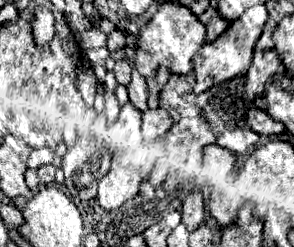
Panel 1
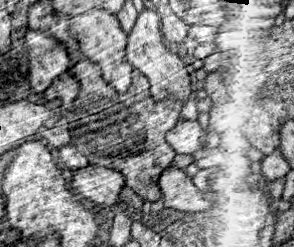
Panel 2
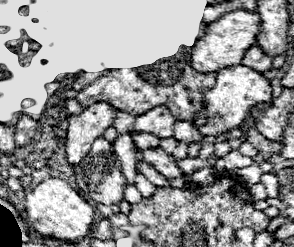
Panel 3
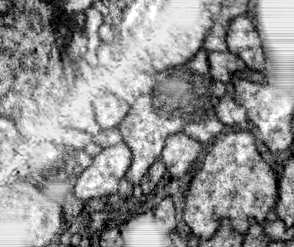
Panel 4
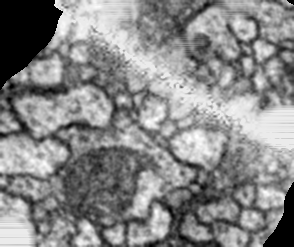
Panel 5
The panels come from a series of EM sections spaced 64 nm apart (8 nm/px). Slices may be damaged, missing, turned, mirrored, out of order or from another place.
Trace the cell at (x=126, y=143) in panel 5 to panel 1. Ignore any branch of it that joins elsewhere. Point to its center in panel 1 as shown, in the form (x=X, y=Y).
(x=199, y=118)

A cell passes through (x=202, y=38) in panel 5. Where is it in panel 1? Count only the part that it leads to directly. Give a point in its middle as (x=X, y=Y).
(x=10, y=161)

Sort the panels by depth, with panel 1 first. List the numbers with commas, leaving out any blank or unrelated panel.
1, 4, 3, 2, 5

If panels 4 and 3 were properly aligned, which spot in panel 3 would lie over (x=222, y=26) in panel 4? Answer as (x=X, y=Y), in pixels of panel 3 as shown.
(x=225, y=5)

